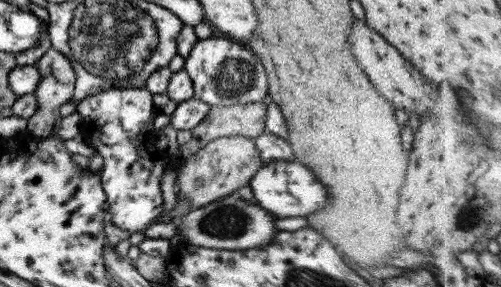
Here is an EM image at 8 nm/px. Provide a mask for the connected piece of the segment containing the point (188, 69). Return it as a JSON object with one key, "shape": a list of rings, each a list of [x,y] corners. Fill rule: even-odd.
{"shape":[[[226,38],[197,40],[181,68],[191,80],[193,98],[208,106],[230,106],[260,103],[267,95],[267,76],[263,65],[238,41]]]}

